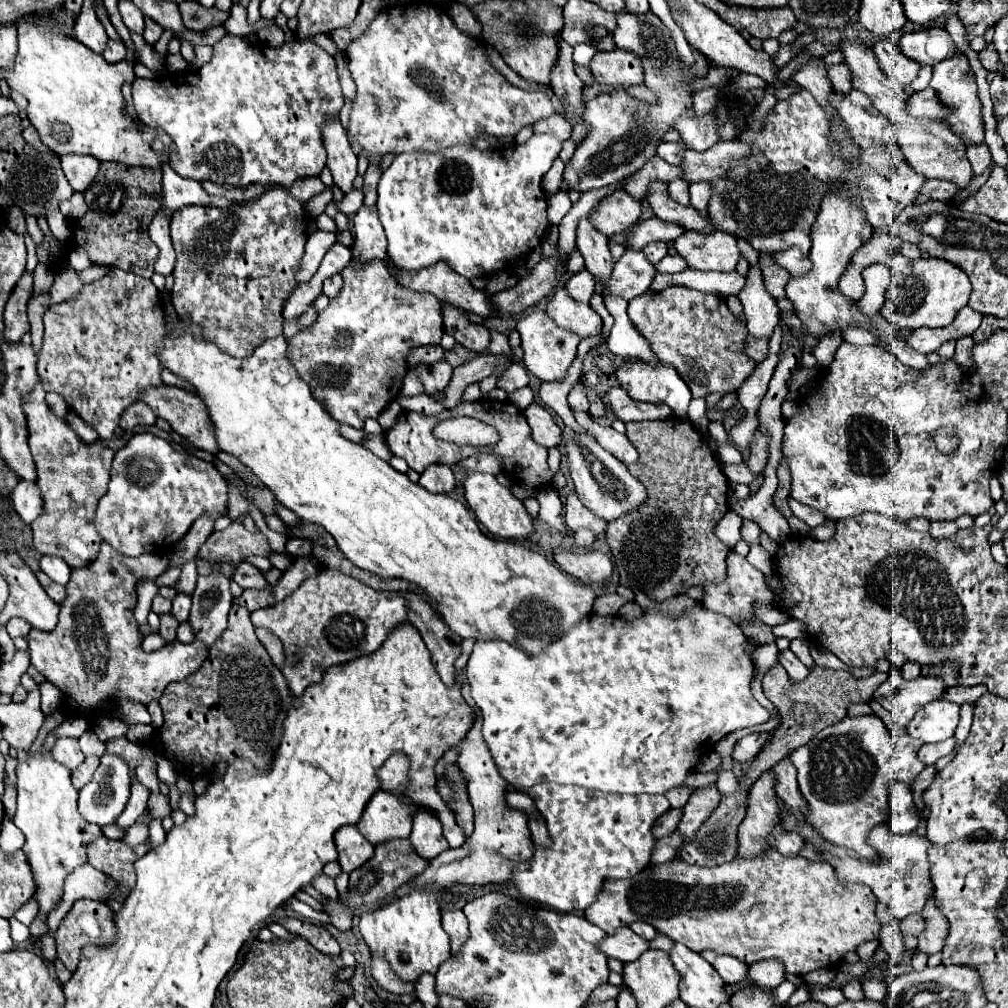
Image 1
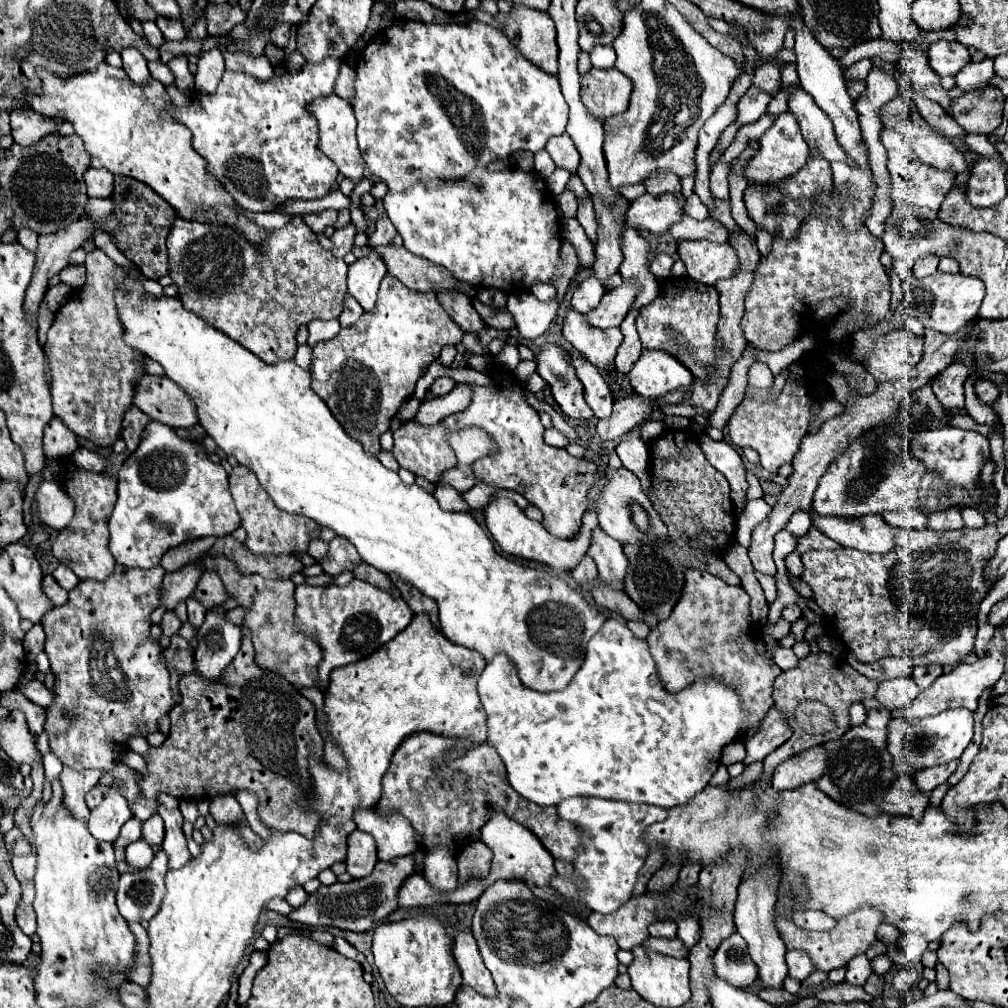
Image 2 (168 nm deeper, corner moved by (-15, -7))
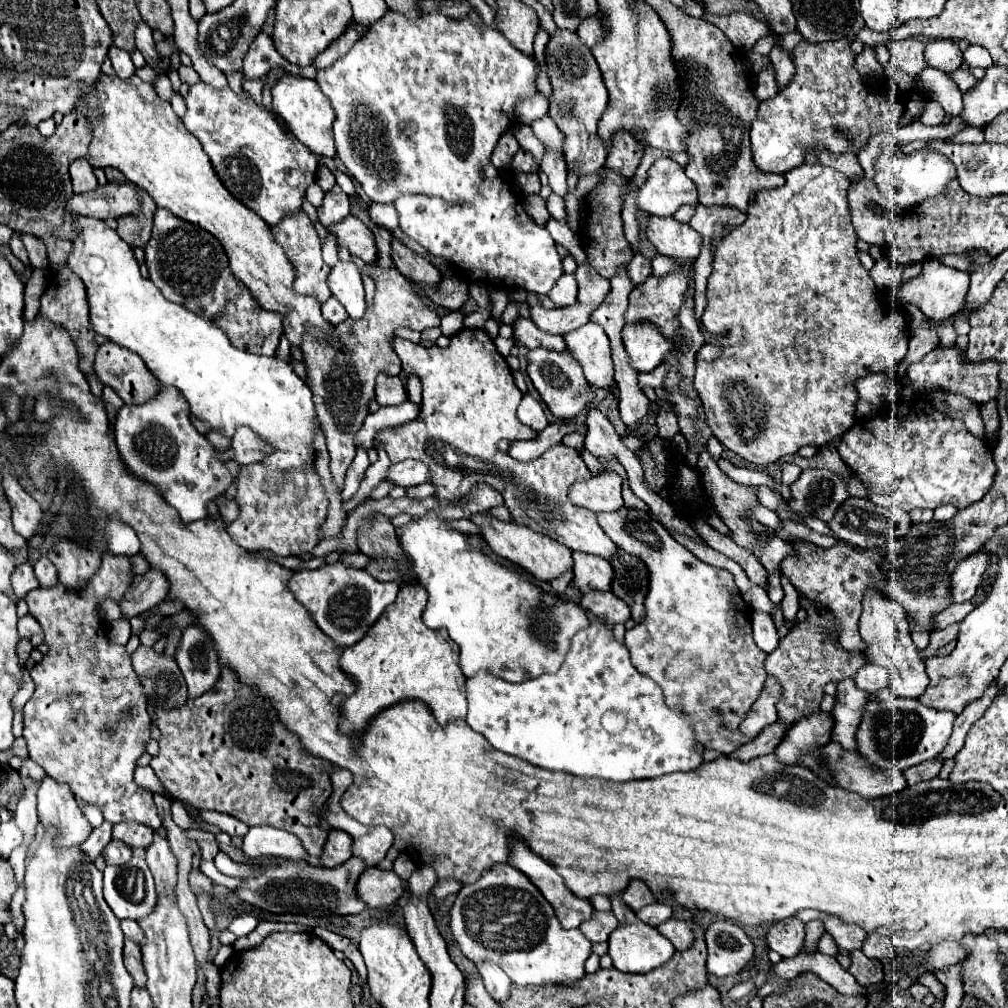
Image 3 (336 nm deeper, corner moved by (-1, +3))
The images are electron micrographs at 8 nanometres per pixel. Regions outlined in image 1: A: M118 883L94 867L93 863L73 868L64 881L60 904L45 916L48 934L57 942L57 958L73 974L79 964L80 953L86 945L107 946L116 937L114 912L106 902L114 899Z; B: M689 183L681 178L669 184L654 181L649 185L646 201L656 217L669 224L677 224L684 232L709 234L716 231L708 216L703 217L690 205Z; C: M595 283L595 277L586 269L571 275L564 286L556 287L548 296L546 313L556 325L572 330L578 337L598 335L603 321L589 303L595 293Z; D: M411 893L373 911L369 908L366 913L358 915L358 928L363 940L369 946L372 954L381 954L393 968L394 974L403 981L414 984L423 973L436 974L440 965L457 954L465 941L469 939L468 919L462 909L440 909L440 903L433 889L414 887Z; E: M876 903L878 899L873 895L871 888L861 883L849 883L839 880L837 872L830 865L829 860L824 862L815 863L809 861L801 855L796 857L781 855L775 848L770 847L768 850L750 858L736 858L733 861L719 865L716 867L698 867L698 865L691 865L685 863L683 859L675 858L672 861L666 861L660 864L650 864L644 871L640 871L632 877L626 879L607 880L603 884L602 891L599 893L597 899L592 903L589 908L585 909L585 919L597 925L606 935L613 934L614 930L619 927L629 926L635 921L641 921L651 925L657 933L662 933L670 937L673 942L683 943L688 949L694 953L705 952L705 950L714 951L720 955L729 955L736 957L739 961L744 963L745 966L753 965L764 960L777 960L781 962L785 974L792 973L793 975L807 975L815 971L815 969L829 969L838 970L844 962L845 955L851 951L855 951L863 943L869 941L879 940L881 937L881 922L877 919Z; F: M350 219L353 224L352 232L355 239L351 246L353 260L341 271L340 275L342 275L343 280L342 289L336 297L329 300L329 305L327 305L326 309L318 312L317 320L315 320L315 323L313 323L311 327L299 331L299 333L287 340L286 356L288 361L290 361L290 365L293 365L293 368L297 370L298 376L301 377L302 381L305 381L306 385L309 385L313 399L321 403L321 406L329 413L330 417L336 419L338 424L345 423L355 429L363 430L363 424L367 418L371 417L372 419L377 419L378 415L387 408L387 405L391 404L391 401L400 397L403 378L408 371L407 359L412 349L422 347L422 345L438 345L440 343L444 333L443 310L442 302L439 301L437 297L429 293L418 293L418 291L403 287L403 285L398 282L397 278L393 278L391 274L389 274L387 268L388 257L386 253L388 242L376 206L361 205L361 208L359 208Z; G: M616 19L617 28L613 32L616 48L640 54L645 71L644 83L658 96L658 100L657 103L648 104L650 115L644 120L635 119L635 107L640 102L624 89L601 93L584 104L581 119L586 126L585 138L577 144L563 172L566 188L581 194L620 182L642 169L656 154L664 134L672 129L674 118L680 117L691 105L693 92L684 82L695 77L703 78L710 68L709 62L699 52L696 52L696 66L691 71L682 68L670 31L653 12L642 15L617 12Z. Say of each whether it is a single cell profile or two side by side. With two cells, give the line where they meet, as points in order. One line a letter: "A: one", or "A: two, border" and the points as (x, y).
A: two, border (105, 902), (86, 897), (79, 898), (60, 921), (54, 935)
B: two, border (668, 184), (668, 194), (679, 203), (689, 205)
C: two, border (563, 286), (576, 300), (588, 303)
D: two, border (442, 910), (441, 924), (448, 935), (452, 953)
E: one
F: two, border (353, 259), (356, 258), (364, 261), (371, 258), (380, 258), (386, 261)
G: one

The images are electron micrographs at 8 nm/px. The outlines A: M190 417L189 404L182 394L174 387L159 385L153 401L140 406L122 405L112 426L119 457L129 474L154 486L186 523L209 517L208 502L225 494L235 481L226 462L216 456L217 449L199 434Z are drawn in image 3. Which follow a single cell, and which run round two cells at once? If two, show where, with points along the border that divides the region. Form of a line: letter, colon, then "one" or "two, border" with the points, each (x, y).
A: one

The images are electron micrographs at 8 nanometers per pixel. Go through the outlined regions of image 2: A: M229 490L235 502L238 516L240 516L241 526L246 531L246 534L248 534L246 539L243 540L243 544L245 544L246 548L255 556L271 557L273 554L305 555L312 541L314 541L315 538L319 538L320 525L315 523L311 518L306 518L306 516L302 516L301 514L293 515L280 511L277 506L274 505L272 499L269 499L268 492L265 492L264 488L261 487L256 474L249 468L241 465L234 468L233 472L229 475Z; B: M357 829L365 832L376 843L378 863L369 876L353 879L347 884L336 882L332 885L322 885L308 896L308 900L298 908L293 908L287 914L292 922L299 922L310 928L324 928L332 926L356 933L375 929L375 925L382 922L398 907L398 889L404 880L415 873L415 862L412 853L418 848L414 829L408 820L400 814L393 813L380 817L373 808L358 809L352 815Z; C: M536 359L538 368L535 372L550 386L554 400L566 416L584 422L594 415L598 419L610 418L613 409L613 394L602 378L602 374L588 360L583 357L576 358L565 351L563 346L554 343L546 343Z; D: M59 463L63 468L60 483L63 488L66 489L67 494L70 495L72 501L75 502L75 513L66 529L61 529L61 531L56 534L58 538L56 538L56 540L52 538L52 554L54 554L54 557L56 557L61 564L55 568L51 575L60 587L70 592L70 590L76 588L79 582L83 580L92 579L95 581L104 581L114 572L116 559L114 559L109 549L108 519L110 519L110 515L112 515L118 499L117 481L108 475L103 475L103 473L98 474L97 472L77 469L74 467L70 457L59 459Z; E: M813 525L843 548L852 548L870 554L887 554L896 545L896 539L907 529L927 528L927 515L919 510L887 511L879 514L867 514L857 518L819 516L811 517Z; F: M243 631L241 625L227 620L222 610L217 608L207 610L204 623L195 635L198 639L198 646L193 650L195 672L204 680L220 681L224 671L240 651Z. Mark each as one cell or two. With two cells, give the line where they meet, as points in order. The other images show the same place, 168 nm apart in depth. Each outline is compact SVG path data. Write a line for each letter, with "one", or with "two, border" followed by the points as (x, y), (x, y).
A: one
B: two, border (411, 855), (396, 857), (389, 862), (378, 861)
C: two, border (569, 354), (568, 359), (583, 387), (585, 402), (594, 414)
D: two, border (61, 564), (66, 565), (81, 580)
E: two, border (881, 515), (891, 525), (906, 529)
F: one

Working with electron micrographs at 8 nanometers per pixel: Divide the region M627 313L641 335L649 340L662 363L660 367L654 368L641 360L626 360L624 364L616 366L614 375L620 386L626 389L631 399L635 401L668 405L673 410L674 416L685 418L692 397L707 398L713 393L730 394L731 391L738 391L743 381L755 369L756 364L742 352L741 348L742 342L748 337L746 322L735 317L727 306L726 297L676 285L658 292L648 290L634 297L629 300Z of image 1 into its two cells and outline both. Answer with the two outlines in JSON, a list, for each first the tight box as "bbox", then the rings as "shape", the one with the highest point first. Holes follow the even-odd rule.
[{"bbox":[627,285,756,399],"shape":[[[676,285],[658,292],[648,290],[634,297],[629,300],[627,313],[641,335],[649,340],[661,363],[677,370],[695,399],[707,398],[713,393],[730,394],[731,391],[738,391],[743,381],[755,369],[756,364],[742,352],[741,348],[742,342],[748,337],[746,322],[735,317],[727,306],[726,297]]]},{"bbox":[614,360,692,417],"shape":[[[626,360],[624,364],[616,366],[614,375],[620,386],[629,393],[631,399],[653,405],[665,404],[673,410],[674,416],[686,417],[687,407],[692,400],[691,390],[689,390],[687,383],[681,379],[677,370],[670,365],[661,364],[660,367],[654,368],[651,364],[645,364],[641,360]]]}]

